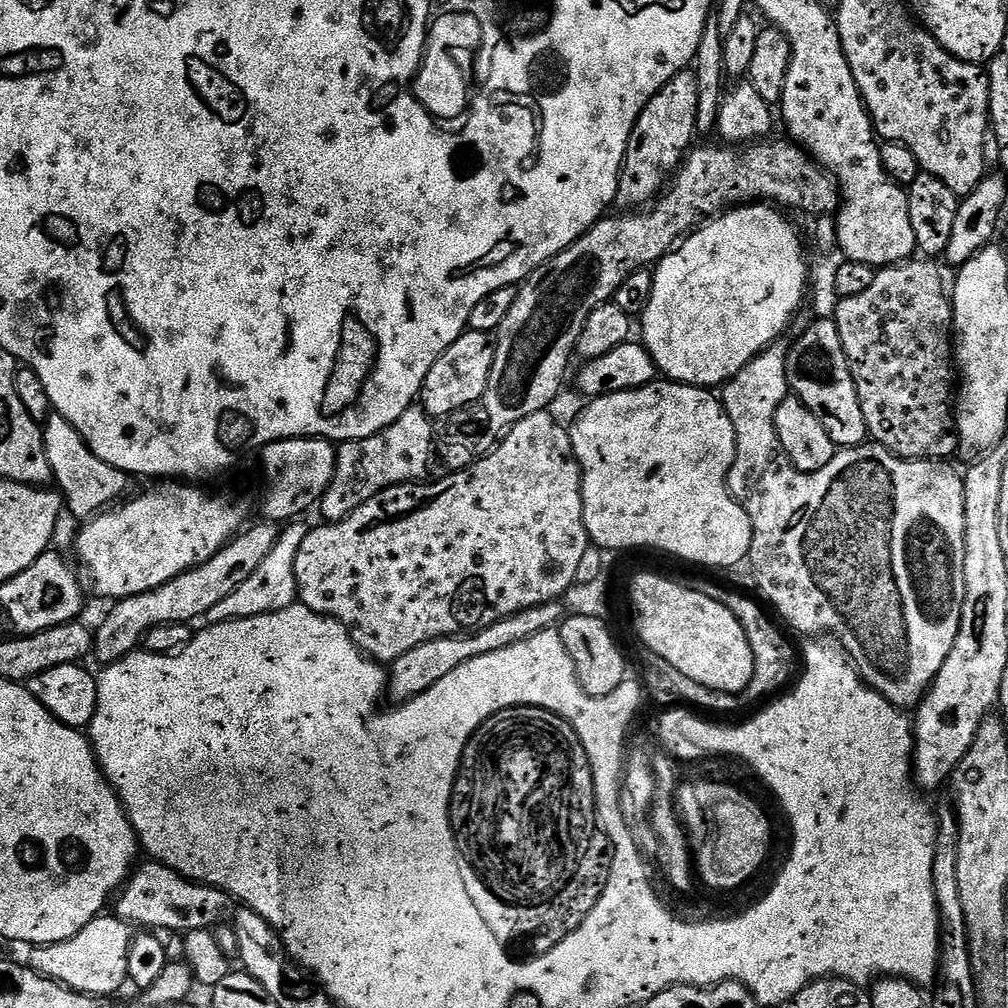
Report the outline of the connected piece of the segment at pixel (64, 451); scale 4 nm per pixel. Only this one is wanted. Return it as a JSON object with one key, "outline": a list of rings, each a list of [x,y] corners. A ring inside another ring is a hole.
{"outline":[[[52,414],[48,421],[43,421],[42,427],[52,479],[63,496],[65,509],[69,513],[72,511],[80,522],[87,522],[125,495],[123,492],[128,488],[129,473],[118,470],[95,456],[88,449],[88,443],[82,438],[82,434],[78,434],[78,430],[65,416]]]}

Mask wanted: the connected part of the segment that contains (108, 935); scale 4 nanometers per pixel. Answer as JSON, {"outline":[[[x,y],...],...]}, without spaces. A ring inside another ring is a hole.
{"outline":[[[101,914],[66,942],[33,947],[30,966],[35,972],[79,992],[91,996],[112,996],[128,980],[128,955],[133,935],[133,929],[119,916]]]}

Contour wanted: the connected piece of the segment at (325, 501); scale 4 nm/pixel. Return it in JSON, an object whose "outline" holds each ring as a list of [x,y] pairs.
{"outline":[[[413,406],[405,410],[386,430],[361,440],[346,440],[339,445],[336,454],[336,469],[330,486],[318,505],[318,512],[328,522],[345,520],[354,510],[358,510],[379,492],[396,484],[410,484],[425,479],[428,467],[434,460],[434,432],[423,407]]]}

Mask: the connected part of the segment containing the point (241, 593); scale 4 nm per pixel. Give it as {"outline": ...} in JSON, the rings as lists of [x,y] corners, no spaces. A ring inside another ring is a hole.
{"outline":[[[296,520],[289,523],[280,534],[273,550],[266,556],[262,565],[226,599],[214,606],[207,614],[207,621],[211,624],[220,624],[223,621],[241,620],[244,617],[254,617],[258,614],[276,612],[286,609],[297,601],[297,575],[294,574],[294,564],[297,561],[298,549],[302,546],[303,539],[310,533],[311,527],[305,521]]]}

